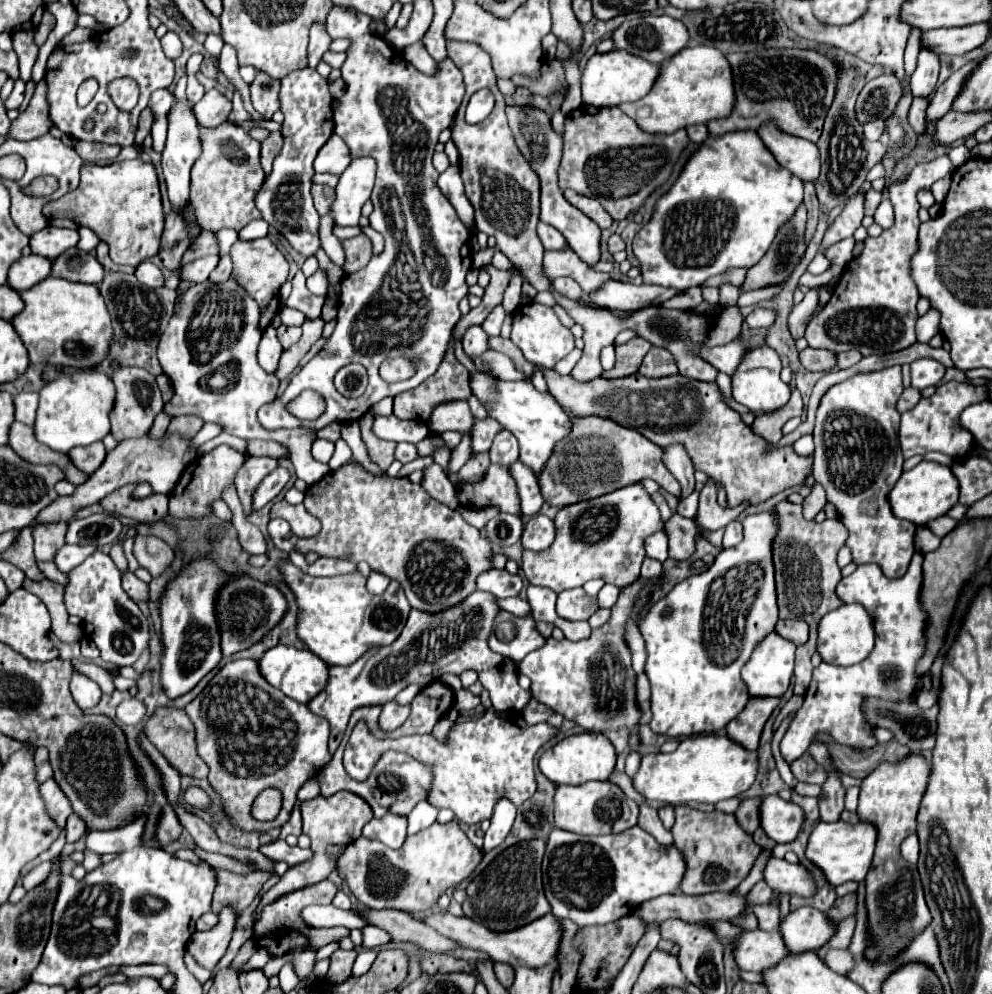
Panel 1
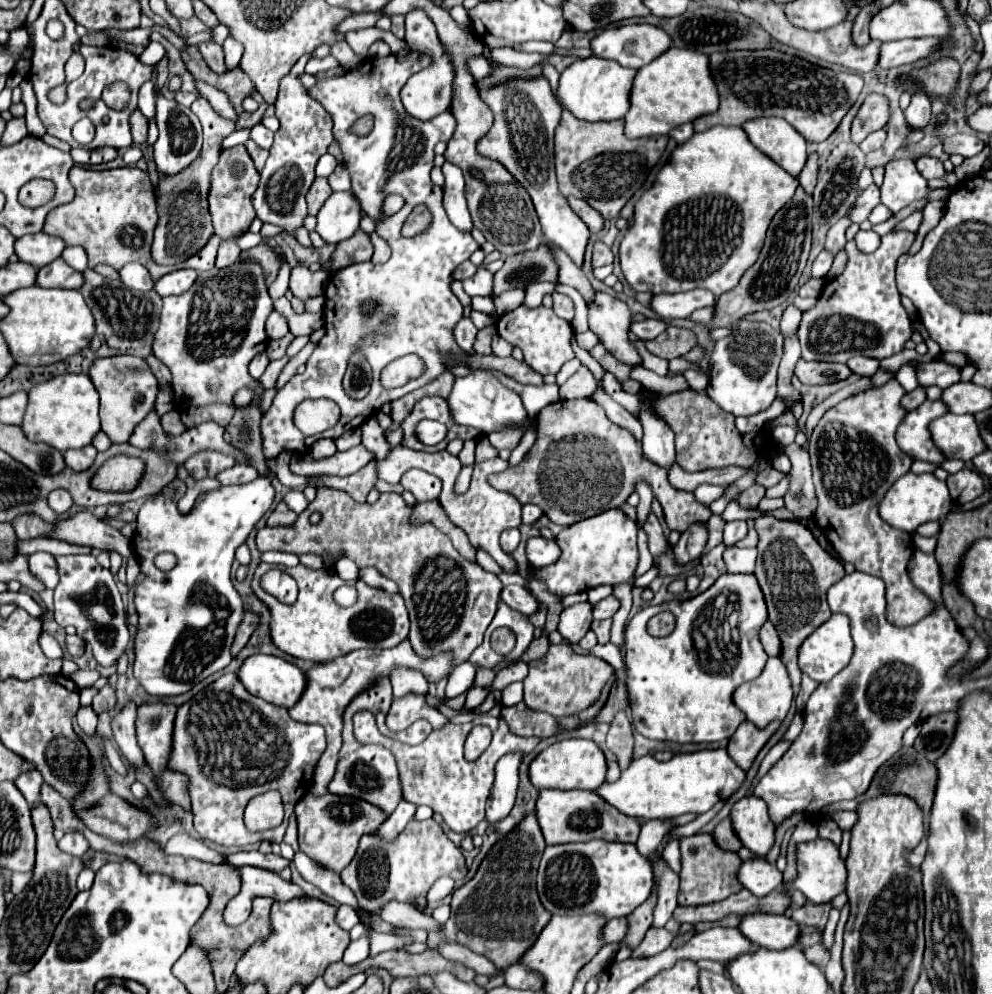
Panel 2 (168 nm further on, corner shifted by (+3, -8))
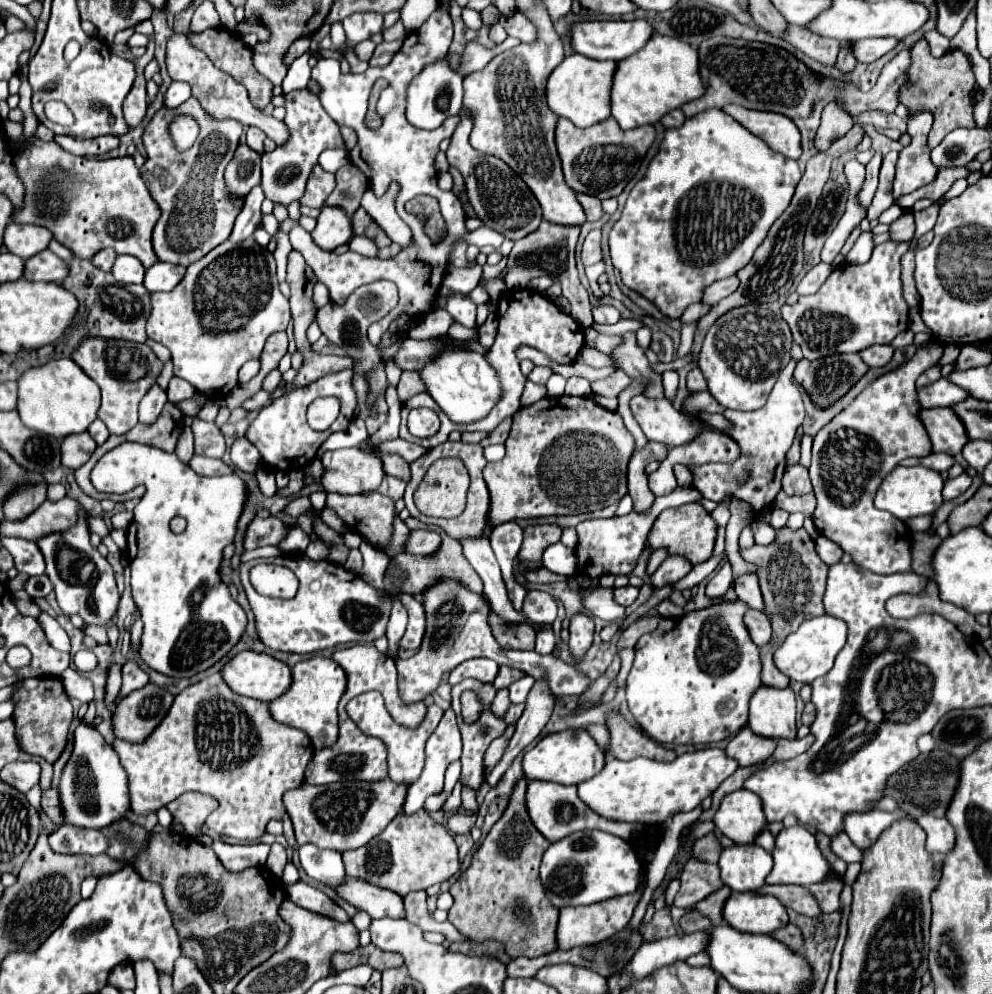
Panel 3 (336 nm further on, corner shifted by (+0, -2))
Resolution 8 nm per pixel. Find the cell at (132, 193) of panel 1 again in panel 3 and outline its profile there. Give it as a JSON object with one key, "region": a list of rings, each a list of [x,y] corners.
{"region":[[[30,137],[14,157],[14,167],[26,193],[22,207],[12,211],[12,221],[50,229],[52,237],[80,259],[112,247],[116,253],[138,257],[146,269],[158,261],[150,237],[160,207],[148,195],[132,157],[88,159],[60,149],[54,141]]]}

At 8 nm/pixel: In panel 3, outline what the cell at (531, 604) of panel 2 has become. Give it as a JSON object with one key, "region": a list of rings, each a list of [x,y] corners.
{"region":[[[528,591],[526,599],[524,599],[524,615],[528,619],[532,619],[534,623],[554,623],[558,613],[556,601],[550,593],[544,591]]]}

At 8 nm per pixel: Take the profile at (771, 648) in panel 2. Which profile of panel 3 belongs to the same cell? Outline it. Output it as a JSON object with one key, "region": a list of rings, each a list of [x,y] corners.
{"region":[[[746,611],[744,615],[744,625],[750,633],[750,639],[762,647],[764,643],[768,643],[768,639],[772,637],[772,625],[768,621],[768,617],[760,611]]]}

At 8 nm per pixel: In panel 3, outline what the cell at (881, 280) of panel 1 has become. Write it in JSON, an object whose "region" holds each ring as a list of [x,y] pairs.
{"region":[[[886,241],[874,247],[868,263],[836,267],[818,293],[798,297],[794,305],[782,307],[782,317],[790,325],[792,337],[800,345],[804,359],[814,361],[832,353],[888,345],[898,333],[908,329],[908,305],[902,297],[900,281],[900,257],[906,251],[908,243]]]}

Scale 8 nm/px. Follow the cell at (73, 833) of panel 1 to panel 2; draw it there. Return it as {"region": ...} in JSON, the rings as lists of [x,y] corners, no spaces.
{"region":[[[67,833],[61,841],[59,841],[59,847],[69,853],[69,855],[75,855],[75,857],[81,857],[87,853],[89,849],[89,843],[87,839],[83,837],[83,833]]]}

